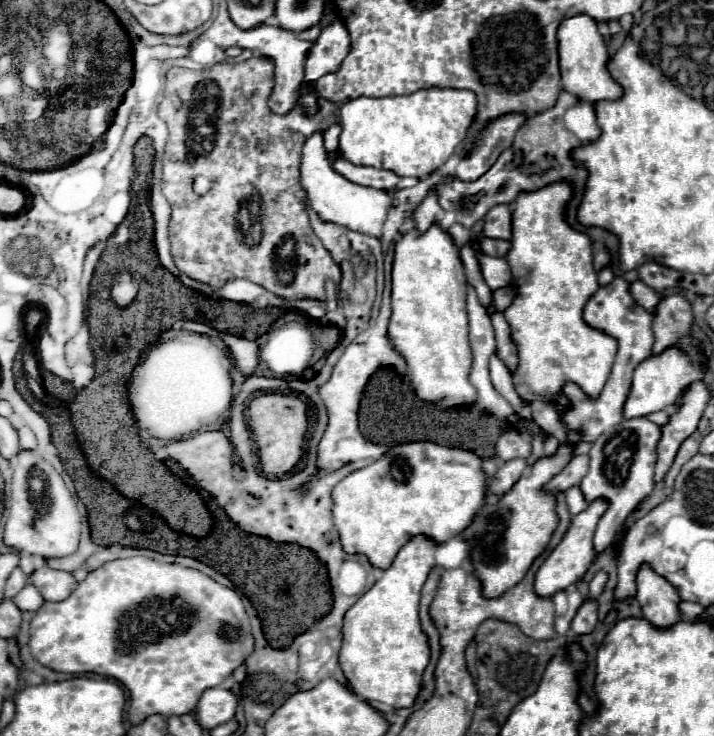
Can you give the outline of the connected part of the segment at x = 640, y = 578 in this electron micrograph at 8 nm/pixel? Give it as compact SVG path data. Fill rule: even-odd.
M641 564L637 570L637 600L643 608L643 618L659 628L667 628L679 620L677 590L649 564Z

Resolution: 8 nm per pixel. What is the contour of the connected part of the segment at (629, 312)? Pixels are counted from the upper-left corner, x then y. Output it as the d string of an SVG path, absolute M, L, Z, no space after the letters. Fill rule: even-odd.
M615 278L609 286L605 286L605 290L601 288L597 294L591 296L583 312L583 318L587 324L591 324L597 330L603 330L605 334L617 338L619 342L619 350L617 350L611 376L597 400L583 396L583 392L575 384L567 384L567 388L563 390L569 396L573 408L565 412L561 418L565 420L567 428L583 430L583 442L595 442L599 434L603 434L607 428L623 422L623 404L631 390L631 376L633 376L635 364L651 356L651 346L653 346L651 344L651 314L631 298L627 288L629 284L623 278Z

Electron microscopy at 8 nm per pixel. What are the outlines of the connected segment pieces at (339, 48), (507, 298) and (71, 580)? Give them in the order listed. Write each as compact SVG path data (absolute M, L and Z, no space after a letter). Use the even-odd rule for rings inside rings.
M337 20L333 26L321 30L317 42L313 44L307 62L305 62L305 82L315 82L325 74L337 72L341 62L347 58L351 50L347 28Z
M499 288L499 290L493 292L493 300L495 300L495 308L499 312L503 312L513 300L513 290L511 288Z
M39 568L31 574L31 578L47 602L65 600L79 584L73 574L63 570L51 570L51 568Z

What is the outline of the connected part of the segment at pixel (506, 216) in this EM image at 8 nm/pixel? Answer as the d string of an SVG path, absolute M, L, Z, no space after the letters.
M495 206L487 212L483 234L487 238L501 238L511 240L511 208L509 206Z

